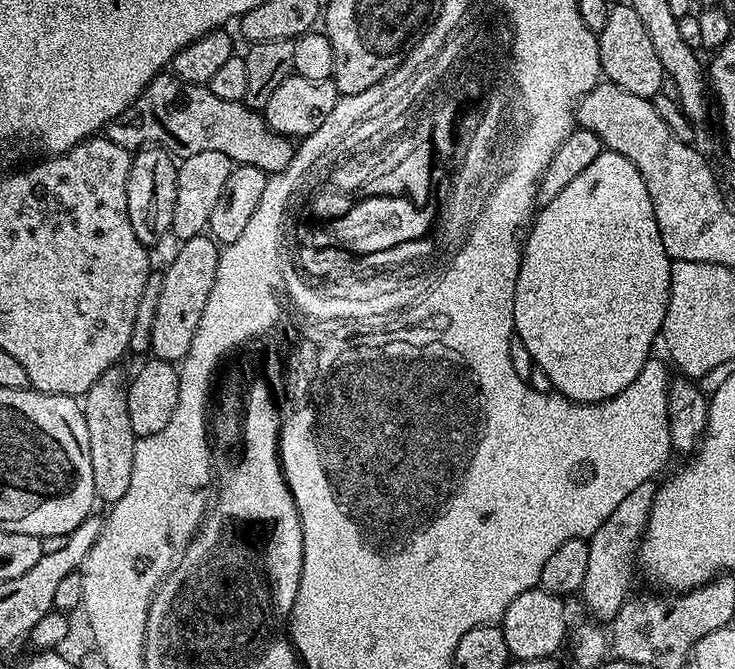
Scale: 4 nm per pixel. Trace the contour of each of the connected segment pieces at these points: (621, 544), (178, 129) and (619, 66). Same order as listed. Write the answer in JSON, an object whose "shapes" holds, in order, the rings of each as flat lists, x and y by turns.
{"shapes":[[[648,481,638,486,633,493,626,494,621,505,587,540,589,563,586,565,580,598,583,598,585,606,597,617,594,617,597,621,610,622,628,598,632,568,634,572,636,564,635,556,643,530,648,523,648,514,652,508,653,498,656,497,656,490,657,485,653,481]],[[171,74,155,76,142,90,139,98,125,112,118,114,118,118,111,120,106,129,106,139,129,150,159,146,176,158,202,154,202,150,218,150,218,154,226,154,226,158,230,158,233,165,258,166,269,174,286,170,286,166,290,166,294,151,293,141,274,131,257,109,249,108,243,102,226,102,226,98,218,98,218,94,211,92,205,85,185,84]],[[627,2,613,7,608,13,606,30,598,34,600,42,600,71,607,83,622,86,622,90,630,90,630,94,653,98,660,94,666,84,664,67,658,62,658,54,650,42,650,34,646,34,646,26,642,18]]]}

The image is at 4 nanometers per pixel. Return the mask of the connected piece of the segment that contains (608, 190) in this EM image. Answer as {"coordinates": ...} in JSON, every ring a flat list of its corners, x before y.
{"coordinates":[[601,150,598,158,562,190,553,200,547,201,543,205,544,209,535,213,530,227,526,232,526,239,522,244,520,254,520,269,518,270,518,282,514,290,514,318,512,326,514,336,517,341,524,343,524,348,528,351,527,359,535,367,541,368,548,373,553,389,559,395,576,404,597,404,603,400,614,398,638,378,638,374,644,369,644,365,649,363,652,352,652,343,657,342,661,335,663,320,666,318,668,299,672,293,672,266,673,261,668,259,666,250,662,246,662,234,658,234,658,222,654,214,654,202,650,202,650,193,646,191,646,182,642,182,642,174,626,158,617,152]]}

